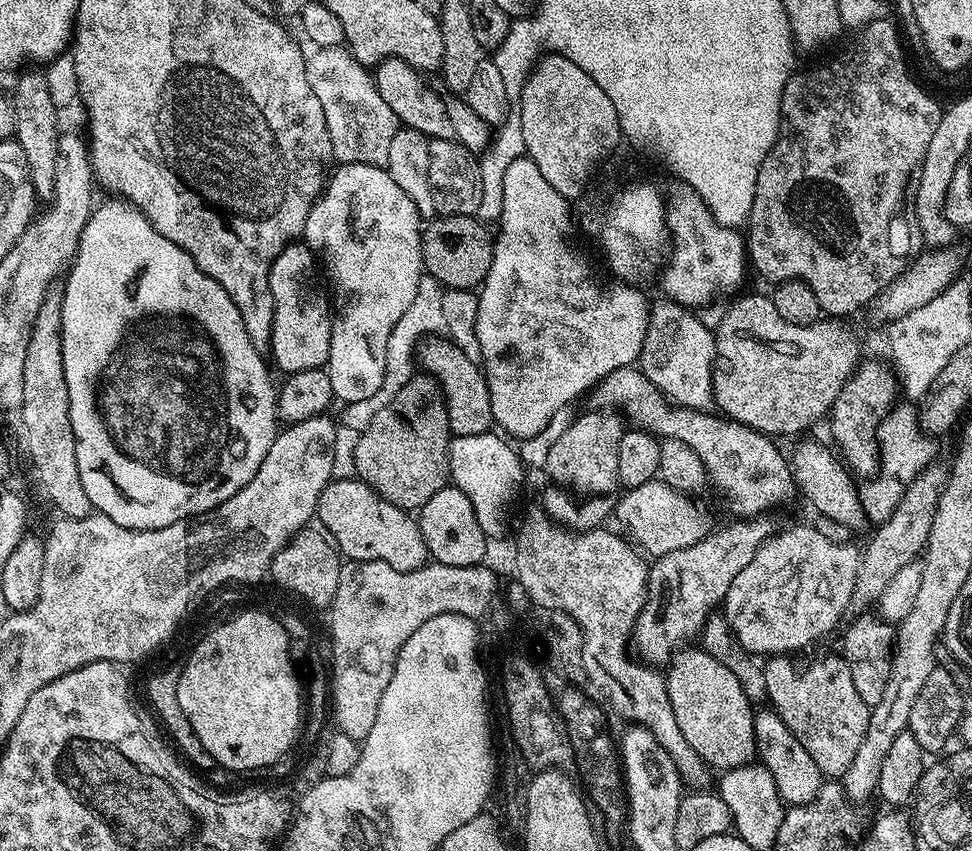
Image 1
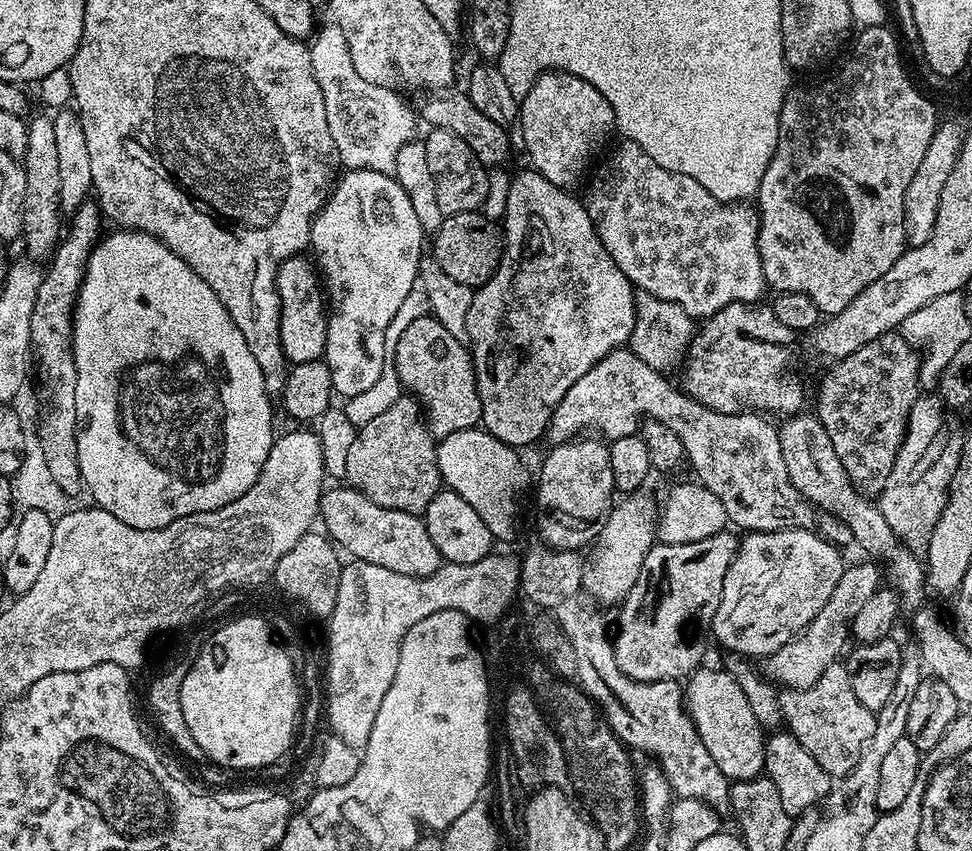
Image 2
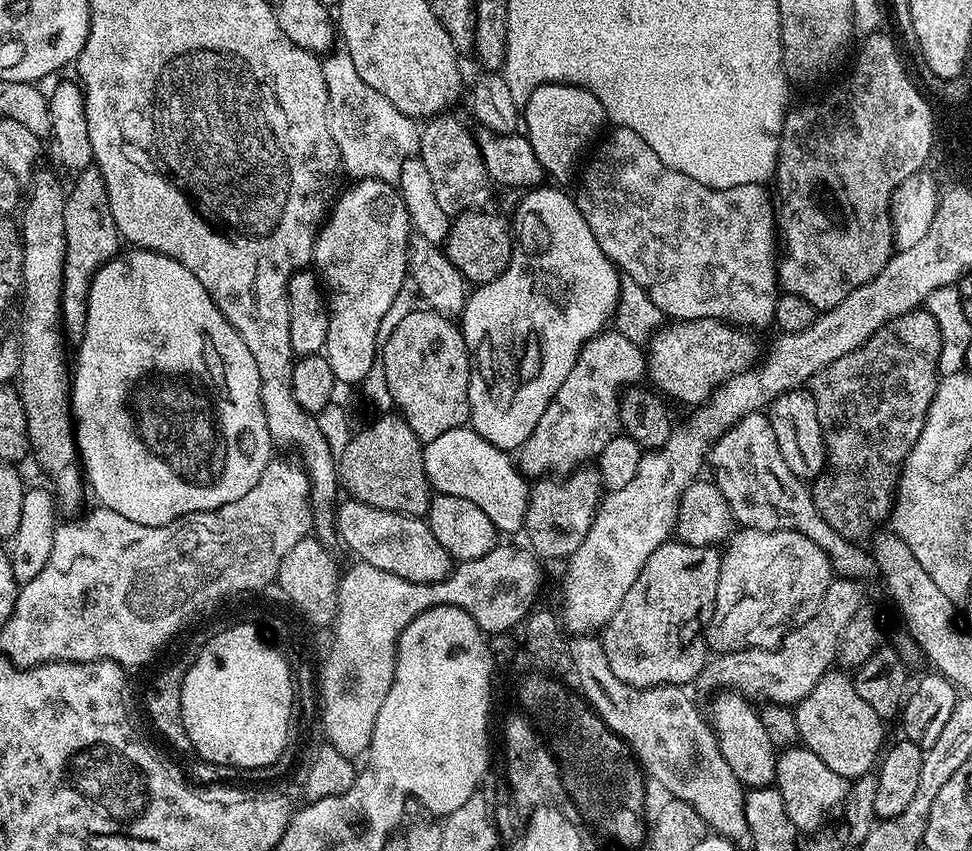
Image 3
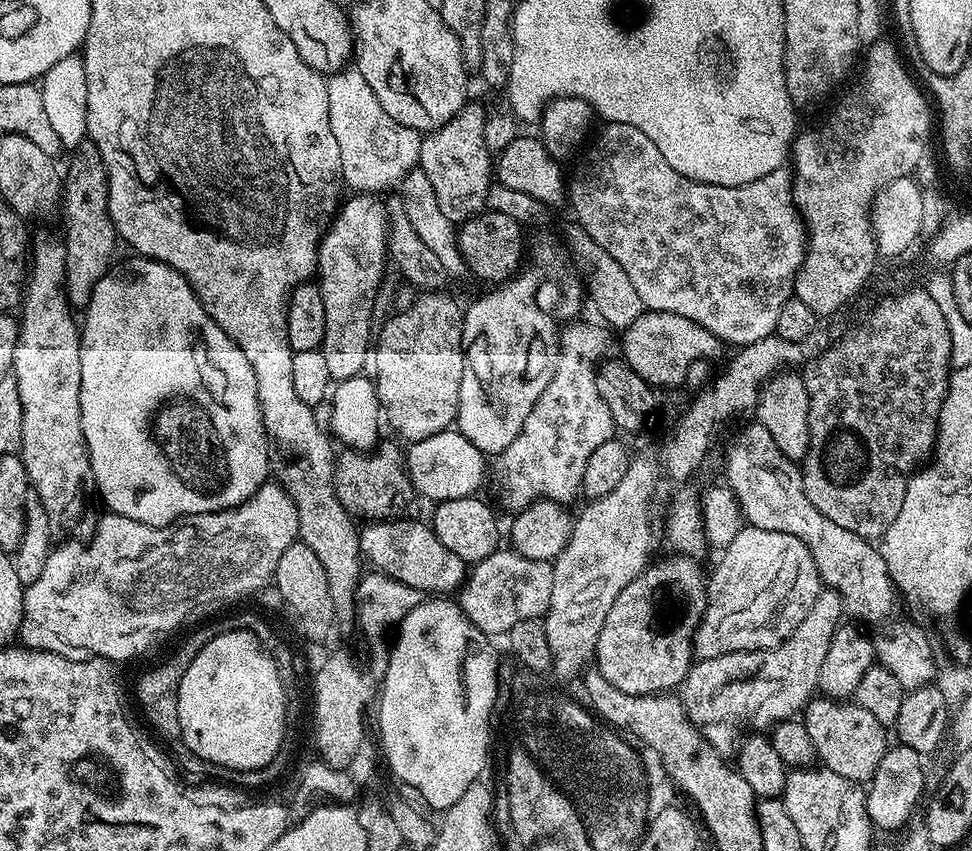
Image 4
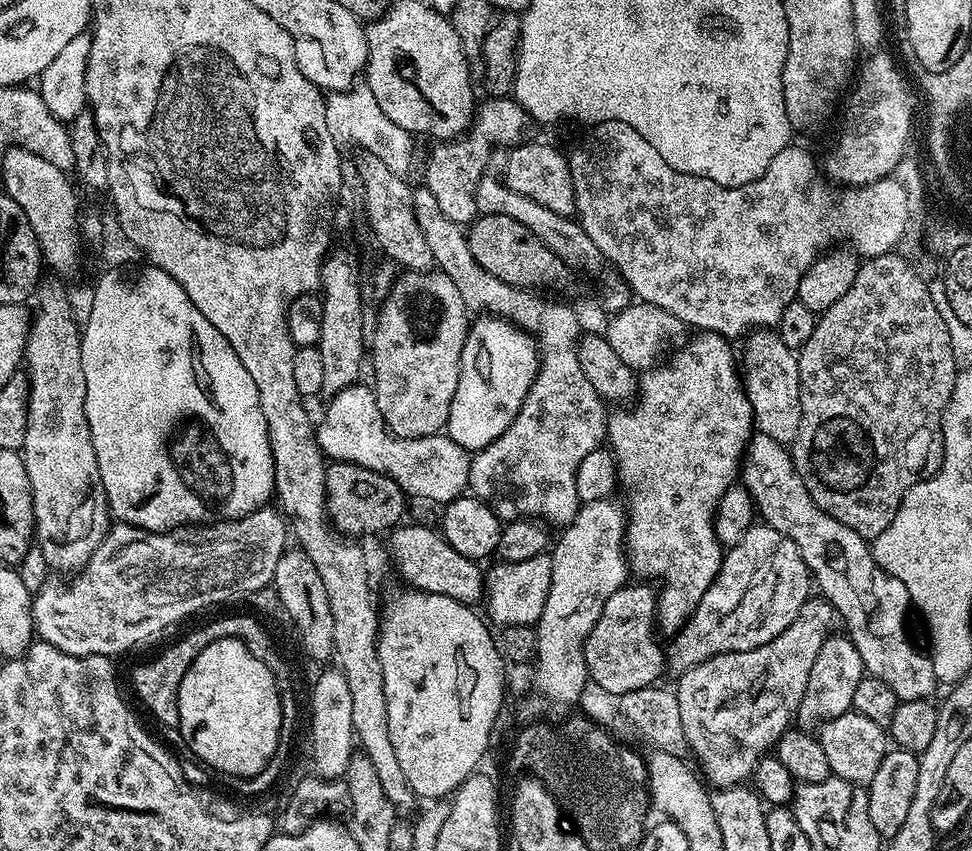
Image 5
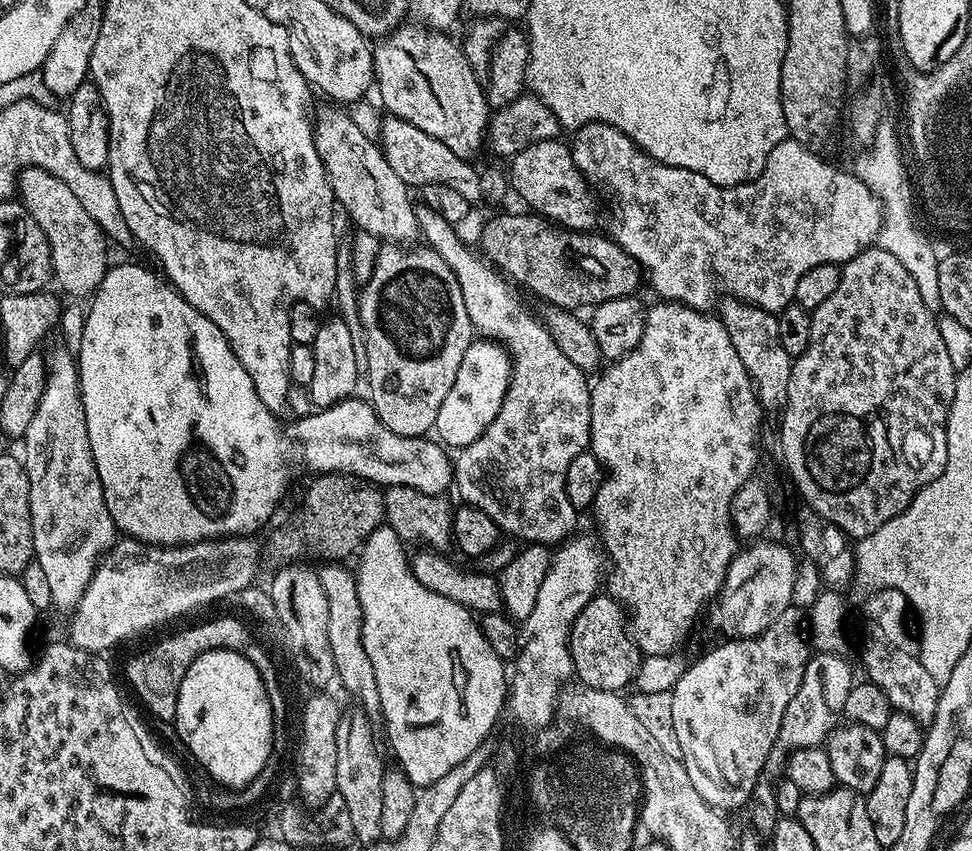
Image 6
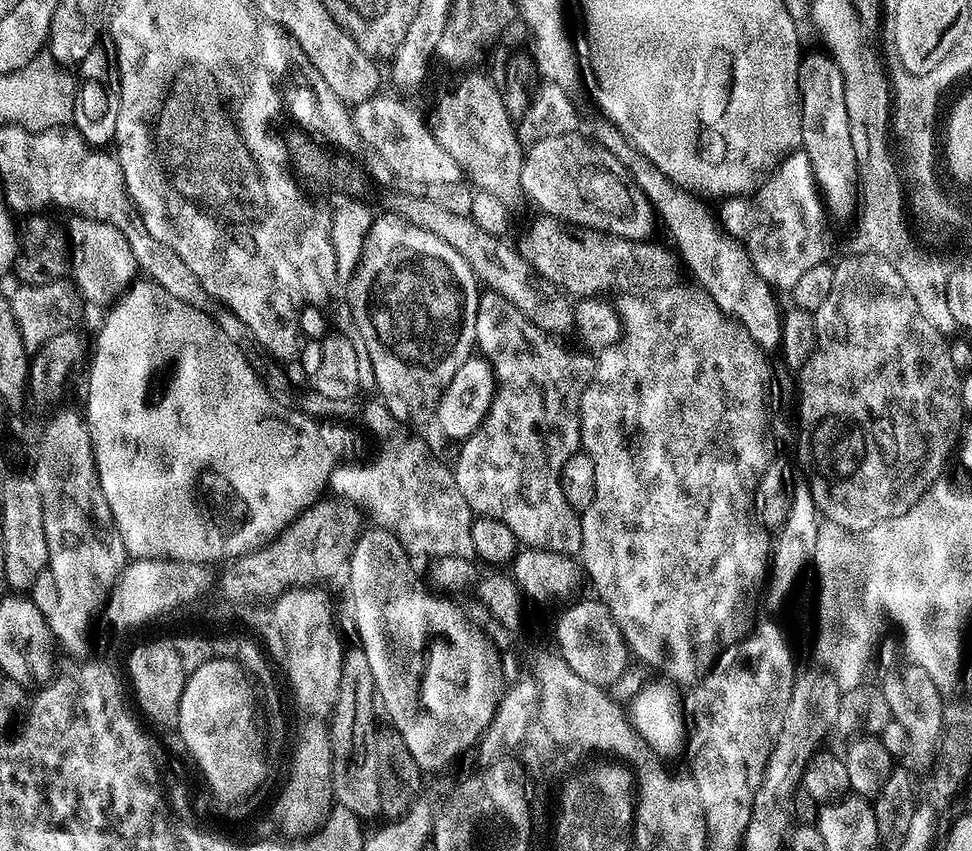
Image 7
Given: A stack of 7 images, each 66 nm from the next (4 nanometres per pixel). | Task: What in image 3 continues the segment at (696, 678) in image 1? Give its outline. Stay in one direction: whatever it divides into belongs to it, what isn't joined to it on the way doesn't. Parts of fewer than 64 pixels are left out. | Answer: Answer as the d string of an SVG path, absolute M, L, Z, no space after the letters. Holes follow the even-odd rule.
M731 690L717 691L712 698L710 723L712 731L716 733L718 746L722 750L722 758L726 758L730 770L734 770L734 774L745 789L769 787L776 779L778 749L772 745L766 729L762 727L759 711L755 707L751 708L753 705L747 697Z

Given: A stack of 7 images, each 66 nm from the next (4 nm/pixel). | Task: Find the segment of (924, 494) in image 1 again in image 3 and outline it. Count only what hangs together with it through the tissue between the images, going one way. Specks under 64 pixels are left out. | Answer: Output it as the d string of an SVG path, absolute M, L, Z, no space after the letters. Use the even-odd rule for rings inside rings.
M834 578L814 618L810 618L802 626L793 628L780 647L748 648L745 652L717 655L704 665L702 679L699 681L701 690L711 693L717 688L738 692L753 701L760 700L759 702L785 706L799 704L837 663L840 636L846 630L850 618L854 618L854 614L862 607L860 587L861 585L851 578Z

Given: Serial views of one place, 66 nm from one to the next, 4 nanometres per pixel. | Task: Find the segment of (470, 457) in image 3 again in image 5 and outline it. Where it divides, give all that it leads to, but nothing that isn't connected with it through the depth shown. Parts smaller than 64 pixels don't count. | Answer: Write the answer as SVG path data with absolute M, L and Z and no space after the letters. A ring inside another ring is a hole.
M385 425L380 427L380 473L398 482L407 497L445 505L466 489L469 476L469 453L446 434L426 438L402 439L392 435Z

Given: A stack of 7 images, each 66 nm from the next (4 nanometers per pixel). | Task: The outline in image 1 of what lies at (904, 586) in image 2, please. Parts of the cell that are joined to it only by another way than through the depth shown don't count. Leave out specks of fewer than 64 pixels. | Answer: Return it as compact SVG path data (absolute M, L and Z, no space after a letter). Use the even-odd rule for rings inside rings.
M804 440L797 446L796 453L790 456L795 487L799 495L801 492L826 519L833 520L844 528L860 528L866 524L866 517L857 481L853 473L838 459L837 453L829 448L823 448L816 440Z

